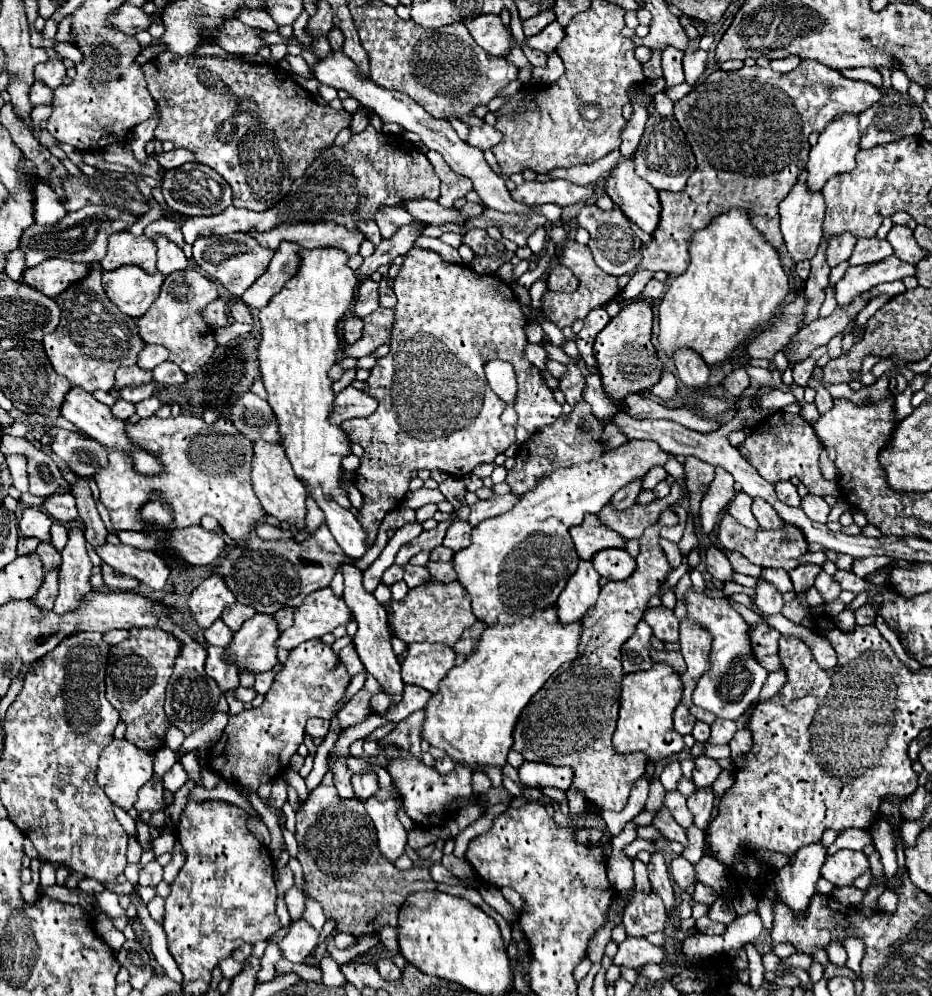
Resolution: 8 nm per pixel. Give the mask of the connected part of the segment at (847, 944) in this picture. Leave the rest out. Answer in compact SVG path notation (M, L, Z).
M847 937L842 942L842 945L847 953L846 966L862 980L860 964L865 953L862 940L857 937Z

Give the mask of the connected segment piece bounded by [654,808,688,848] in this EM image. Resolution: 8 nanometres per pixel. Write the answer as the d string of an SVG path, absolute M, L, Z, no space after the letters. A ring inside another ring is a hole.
M666 808L660 810L660 814L658 814L656 820L654 820L654 826L656 826L668 840L676 840L676 842L684 844L684 848L688 846L688 842L686 842L686 830L676 824L676 820L672 818L672 814L670 814Z

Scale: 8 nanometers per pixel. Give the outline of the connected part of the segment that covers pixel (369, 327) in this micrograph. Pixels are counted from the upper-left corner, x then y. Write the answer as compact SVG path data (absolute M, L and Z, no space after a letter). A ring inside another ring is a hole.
M376 308L372 314L368 314L368 318L364 318L364 334L360 342L346 344L342 348L342 354L352 356L352 358L362 358L362 356L372 354L378 346L388 344L392 322L394 322L394 310Z

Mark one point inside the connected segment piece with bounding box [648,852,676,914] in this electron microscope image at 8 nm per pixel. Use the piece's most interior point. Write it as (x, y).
(659, 878)

